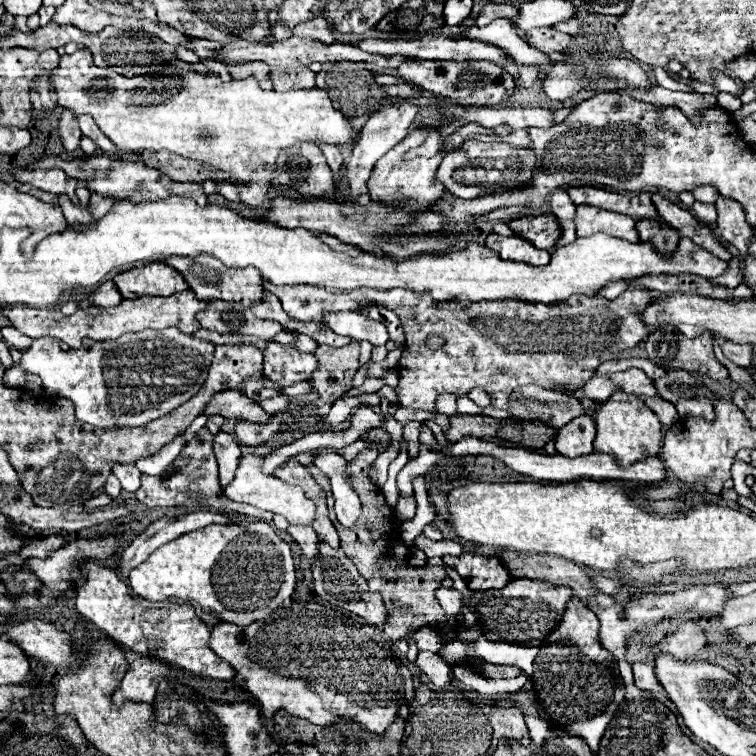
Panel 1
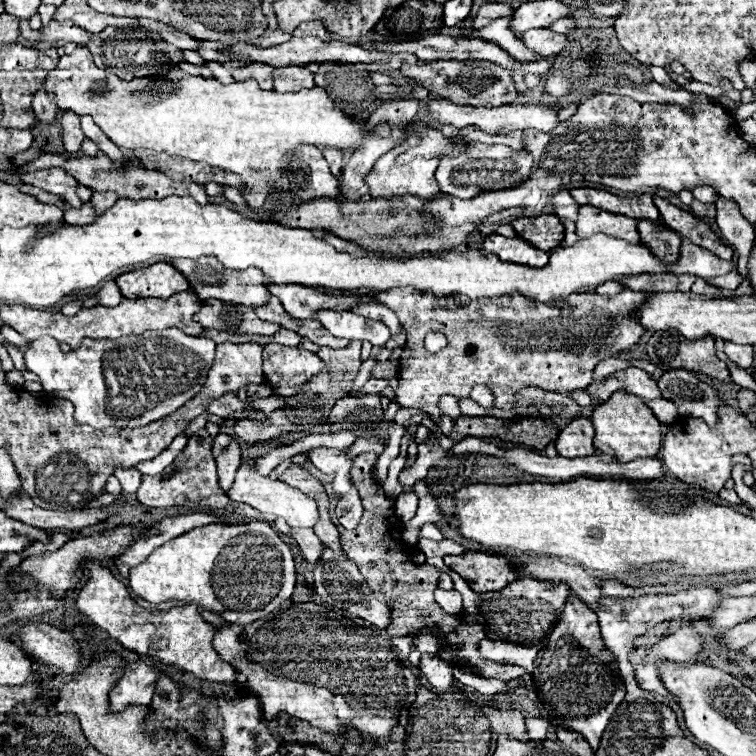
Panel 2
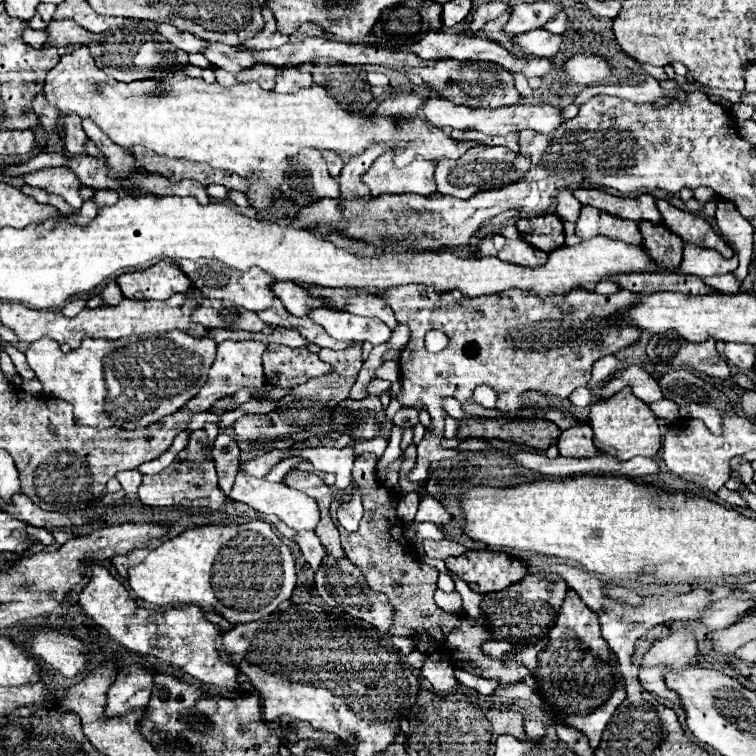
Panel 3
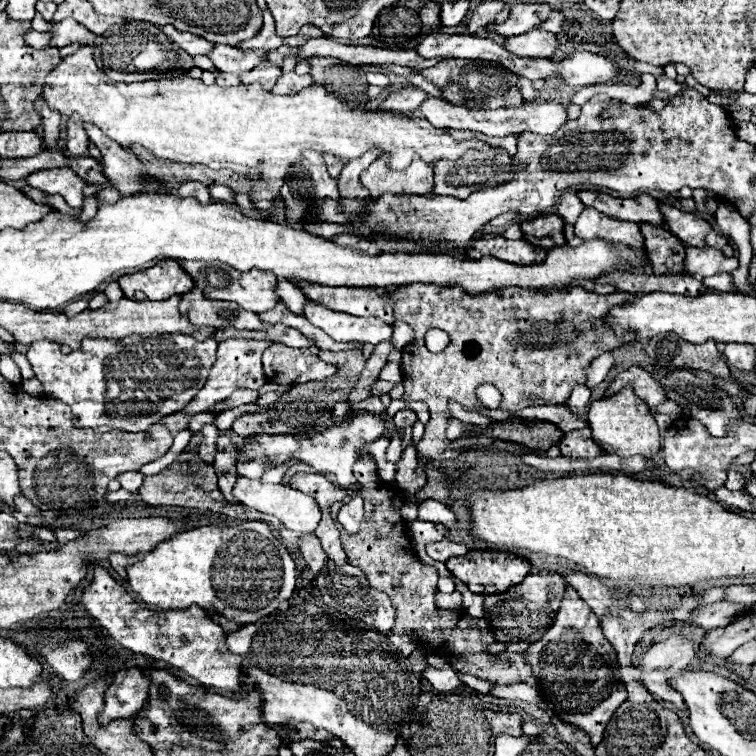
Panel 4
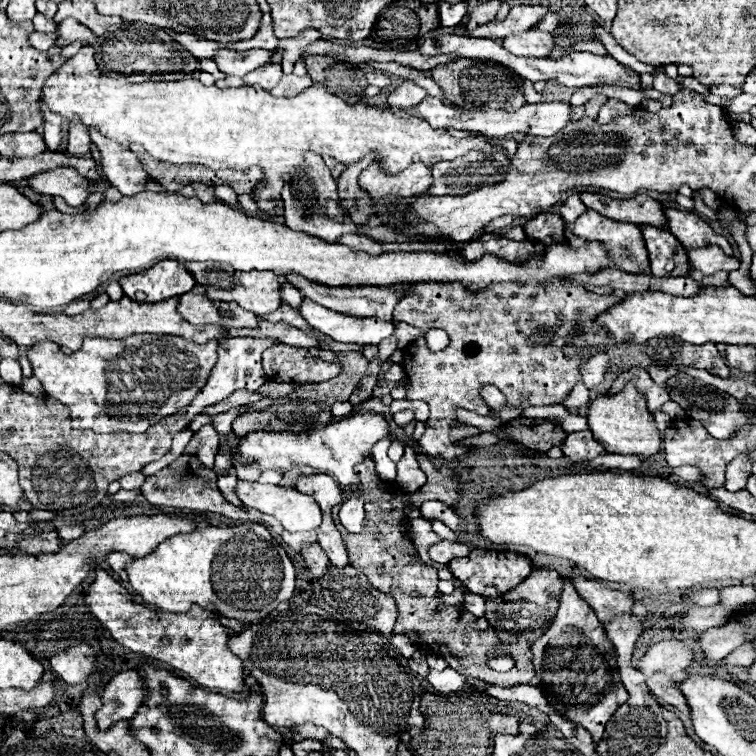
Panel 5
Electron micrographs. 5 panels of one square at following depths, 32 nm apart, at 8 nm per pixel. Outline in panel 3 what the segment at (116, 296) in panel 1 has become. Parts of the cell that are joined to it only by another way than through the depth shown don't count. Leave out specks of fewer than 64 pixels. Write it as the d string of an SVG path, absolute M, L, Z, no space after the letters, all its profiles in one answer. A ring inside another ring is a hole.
M112 280L112 282L108 282L108 286L102 290L102 296L104 296L104 302L106 304L110 304L110 306L114 306L114 304L118 304L124 296L120 294L120 286L116 286L116 282Z

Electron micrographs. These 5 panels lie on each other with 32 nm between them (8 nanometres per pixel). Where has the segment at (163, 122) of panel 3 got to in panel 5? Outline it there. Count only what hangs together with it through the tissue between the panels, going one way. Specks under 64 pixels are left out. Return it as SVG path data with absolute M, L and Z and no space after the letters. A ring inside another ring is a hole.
M84 46L76 56L72 56L48 78L42 88L42 102L52 112L68 120L80 116L86 126L96 128L100 134L116 140L122 146L134 142L142 144L146 152L156 160L164 160L170 164L204 164L212 170L232 168L238 172L250 166L258 166L262 172L268 174L268 178L278 178L284 172L300 172L304 168L304 152L308 150L320 156L330 156L344 166L350 166L352 162L358 162L360 158L366 158L374 152L374 162L378 162L382 170L386 170L386 174L398 174L406 168L406 164L412 164L414 160L432 166L436 162L462 156L470 150L478 150L484 154L506 154L502 146L492 146L476 136L456 140L444 128L434 130L428 122L414 116L406 116L402 110L368 106L366 100L348 104L336 94L330 94L324 84L314 84L294 98L276 98L260 86L240 86L222 90L216 86L204 86L196 78L184 78L180 82L128 84L126 80L110 78L98 70L92 46Z

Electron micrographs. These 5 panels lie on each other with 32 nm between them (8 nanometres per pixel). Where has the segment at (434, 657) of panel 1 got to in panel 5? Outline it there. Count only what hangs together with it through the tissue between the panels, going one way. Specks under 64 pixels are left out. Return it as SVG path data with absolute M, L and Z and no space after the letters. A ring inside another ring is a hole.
M446 668L446 670L442 670L442 672L430 670L428 682L434 686L434 690L438 690L438 692L442 692L442 694L452 694L452 692L460 692L460 690L464 690L464 688L472 688L472 686L468 684L468 680L466 680L460 672L452 670L452 668Z

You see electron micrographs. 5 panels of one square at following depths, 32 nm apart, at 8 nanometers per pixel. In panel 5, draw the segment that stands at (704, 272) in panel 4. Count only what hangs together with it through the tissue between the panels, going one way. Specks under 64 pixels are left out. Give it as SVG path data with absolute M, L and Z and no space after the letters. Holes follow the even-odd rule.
M708 246L704 250L688 250L688 260L692 270L698 274L714 274L718 270L732 272L740 268L740 260L734 256L726 256L722 250L716 250L716 246Z

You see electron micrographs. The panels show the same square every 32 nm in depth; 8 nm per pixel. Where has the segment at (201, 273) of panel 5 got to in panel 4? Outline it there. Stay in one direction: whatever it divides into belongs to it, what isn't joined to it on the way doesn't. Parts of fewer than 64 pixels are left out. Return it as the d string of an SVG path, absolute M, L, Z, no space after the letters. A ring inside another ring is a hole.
M180 262L184 270L192 276L194 284L204 288L204 294L210 300L226 300L226 302L236 302L240 308L262 314L280 302L276 294L276 284L278 278L272 278L272 274L264 274L264 270L250 270L248 274L240 274L238 270L232 270L230 266L224 266L222 262Z

